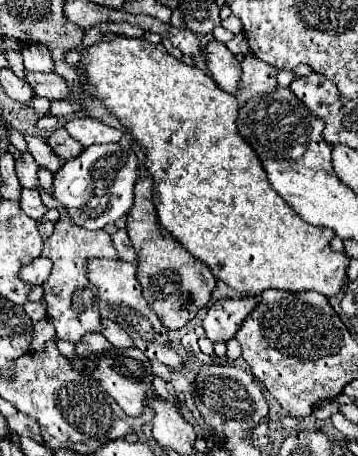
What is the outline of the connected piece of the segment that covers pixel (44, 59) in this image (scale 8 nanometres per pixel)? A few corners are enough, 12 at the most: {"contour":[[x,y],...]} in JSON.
{"contour":[[24,45],[28,71],[52,71],[52,59],[42,45]]}

